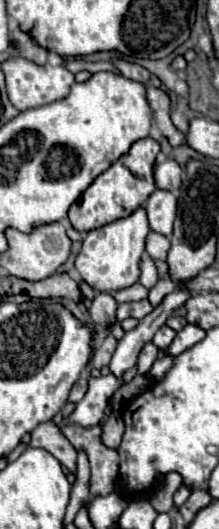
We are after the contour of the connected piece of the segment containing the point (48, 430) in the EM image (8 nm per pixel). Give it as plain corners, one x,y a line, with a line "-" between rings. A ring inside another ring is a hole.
48,422
48,424
40,424
34,434
32,434
32,446
44,448
50,454
54,454
72,474
76,474
76,448
60,434
60,430

